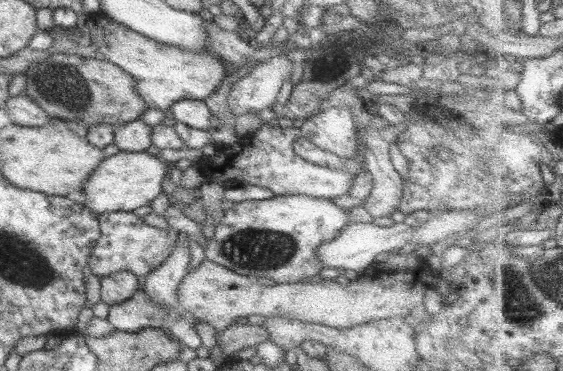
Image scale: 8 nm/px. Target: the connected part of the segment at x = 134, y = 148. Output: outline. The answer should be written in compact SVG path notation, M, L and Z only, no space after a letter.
M140 119L116 125L114 132L113 144L120 151L140 152L151 145L151 127L145 125Z

